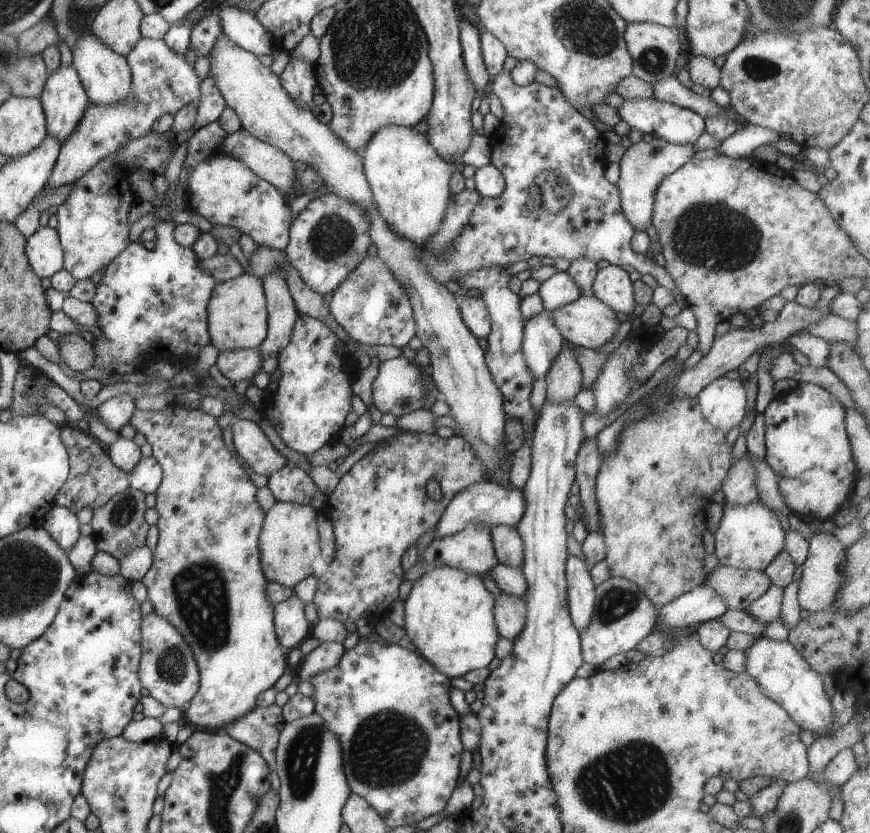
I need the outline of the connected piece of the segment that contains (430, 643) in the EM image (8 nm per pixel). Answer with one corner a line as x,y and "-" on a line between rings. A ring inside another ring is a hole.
449,566
431,568
415,580
404,601
402,629
421,657
449,680
487,667
494,658
494,648
500,638
493,620
493,597
483,587
481,578

